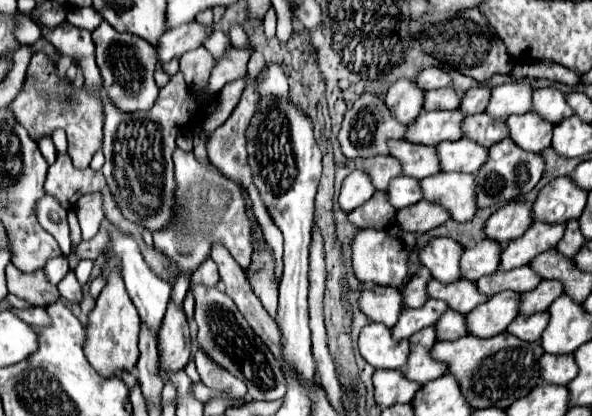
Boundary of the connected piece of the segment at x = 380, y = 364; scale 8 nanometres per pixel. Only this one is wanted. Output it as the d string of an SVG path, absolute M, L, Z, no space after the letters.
M373 322L361 328L357 346L359 354L377 370L401 370L409 354L409 340L393 342L389 328Z

